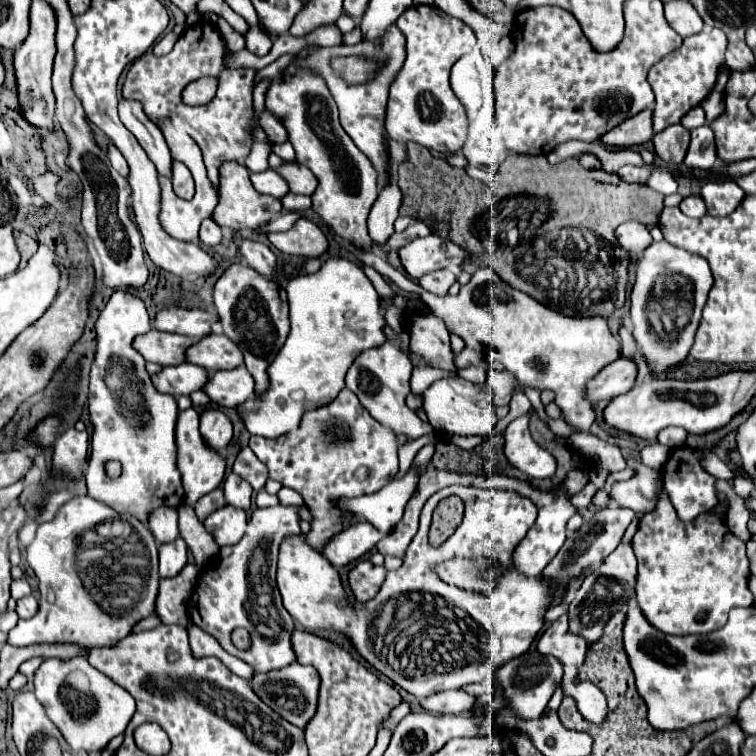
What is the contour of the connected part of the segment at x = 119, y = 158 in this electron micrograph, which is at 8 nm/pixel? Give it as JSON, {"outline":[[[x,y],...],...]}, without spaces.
{"outline":[[[109,145],[109,159],[111,159],[111,165],[117,173],[121,173],[123,177],[129,177],[129,165],[115,145]]]}

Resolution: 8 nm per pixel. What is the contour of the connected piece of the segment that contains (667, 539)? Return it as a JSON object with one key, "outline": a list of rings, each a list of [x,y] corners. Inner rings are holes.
{"outline":[[[661,491],[657,509],[639,521],[639,529],[633,537],[633,549],[639,561],[637,575],[637,601],[645,619],[667,635],[705,635],[721,629],[727,623],[727,615],[733,607],[751,607],[753,595],[747,587],[749,561],[745,545],[739,537],[729,533],[727,525],[717,513],[703,513],[695,521],[679,521],[675,507]]]}

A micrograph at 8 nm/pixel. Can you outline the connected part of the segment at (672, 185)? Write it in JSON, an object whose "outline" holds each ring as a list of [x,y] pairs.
{"outline":[[[665,167],[655,169],[653,175],[651,175],[651,179],[647,181],[647,185],[649,185],[651,189],[663,193],[663,195],[671,195],[671,193],[677,191],[677,181],[675,181],[673,173],[671,173],[669,169],[665,169]]]}

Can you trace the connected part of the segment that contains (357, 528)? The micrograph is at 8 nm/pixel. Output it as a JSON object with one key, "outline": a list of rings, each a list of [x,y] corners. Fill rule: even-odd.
{"outline":[[[361,521],[341,533],[337,533],[337,537],[333,537],[325,549],[323,555],[331,561],[331,565],[335,567],[345,567],[353,561],[357,561],[359,557],[367,555],[369,551],[373,551],[373,547],[377,545],[377,541],[383,535],[369,525],[367,521]]]}

